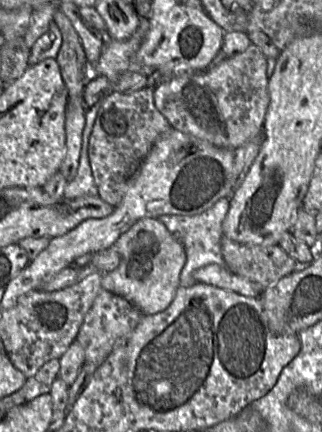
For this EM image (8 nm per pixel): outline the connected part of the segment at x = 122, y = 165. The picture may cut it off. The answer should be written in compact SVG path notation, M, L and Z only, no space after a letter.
M144 87L132 93L113 92L100 103L88 143L88 157L97 195L117 207L127 186L151 150L156 139L171 126L154 103L154 93Z

